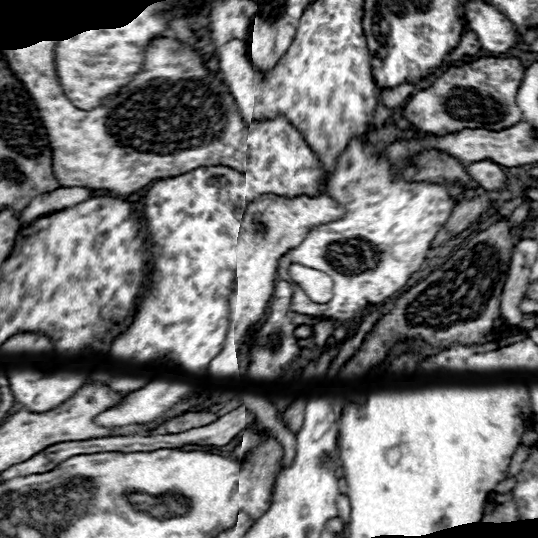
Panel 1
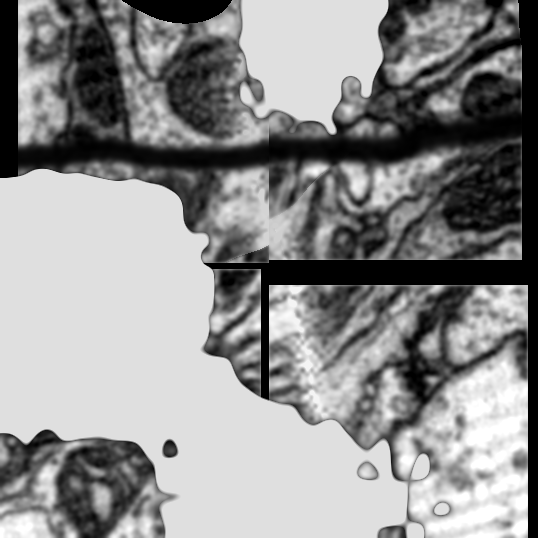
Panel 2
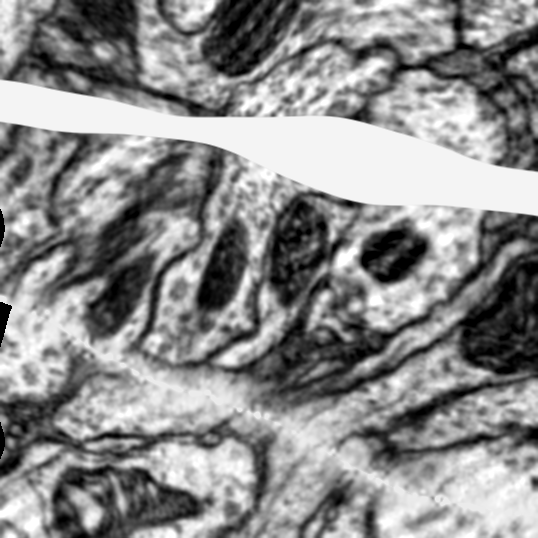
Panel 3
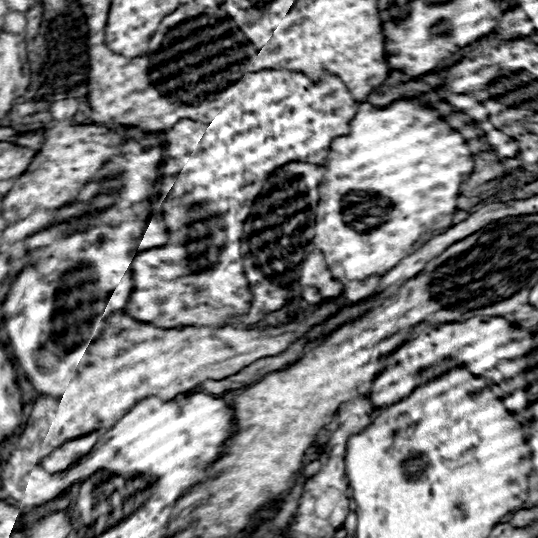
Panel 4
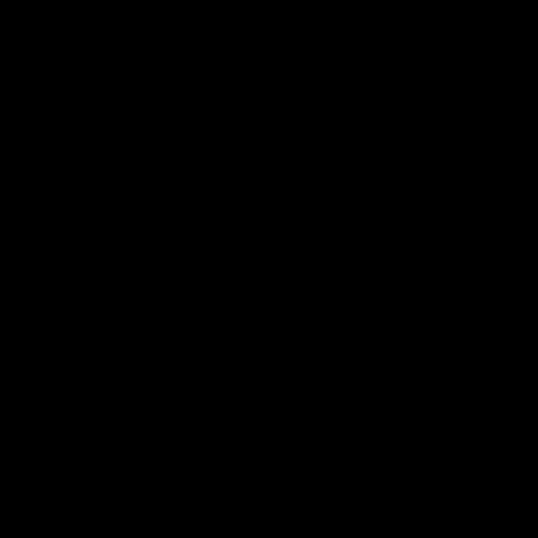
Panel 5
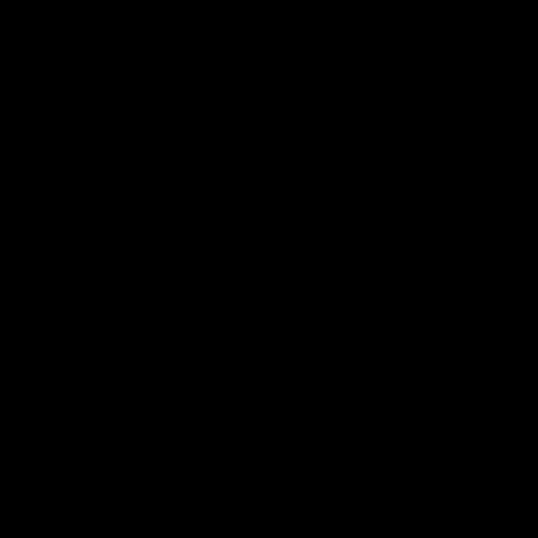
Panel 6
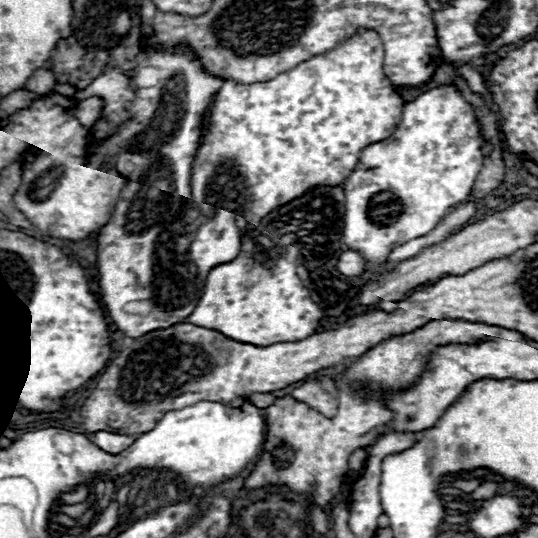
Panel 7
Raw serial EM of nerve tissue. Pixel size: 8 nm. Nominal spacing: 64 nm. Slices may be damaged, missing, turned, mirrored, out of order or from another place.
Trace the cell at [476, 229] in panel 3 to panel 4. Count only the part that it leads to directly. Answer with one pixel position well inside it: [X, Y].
[391, 180]

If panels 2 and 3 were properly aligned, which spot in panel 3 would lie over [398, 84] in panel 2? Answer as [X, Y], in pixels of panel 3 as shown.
[479, 48]

